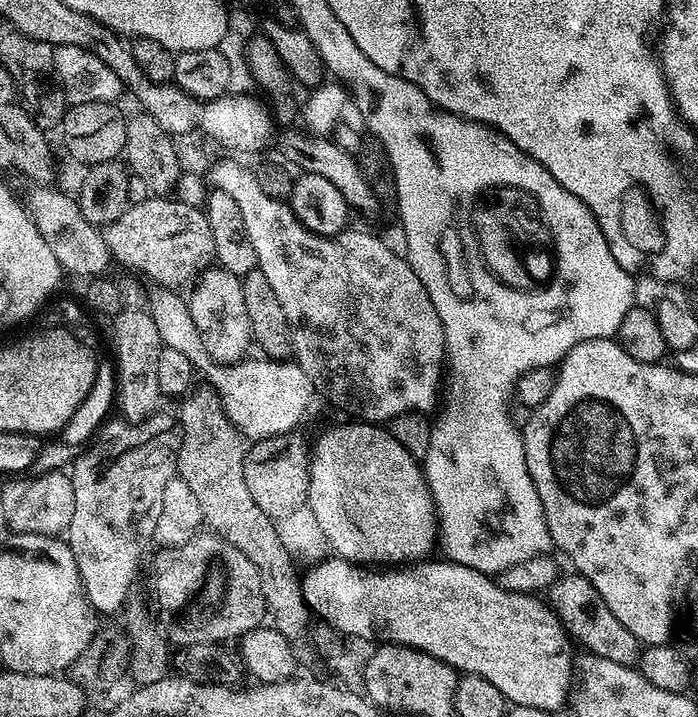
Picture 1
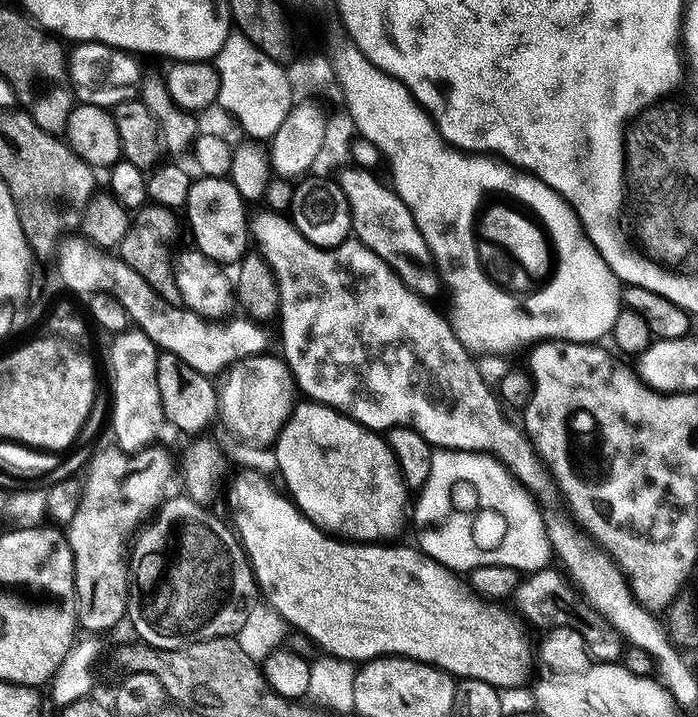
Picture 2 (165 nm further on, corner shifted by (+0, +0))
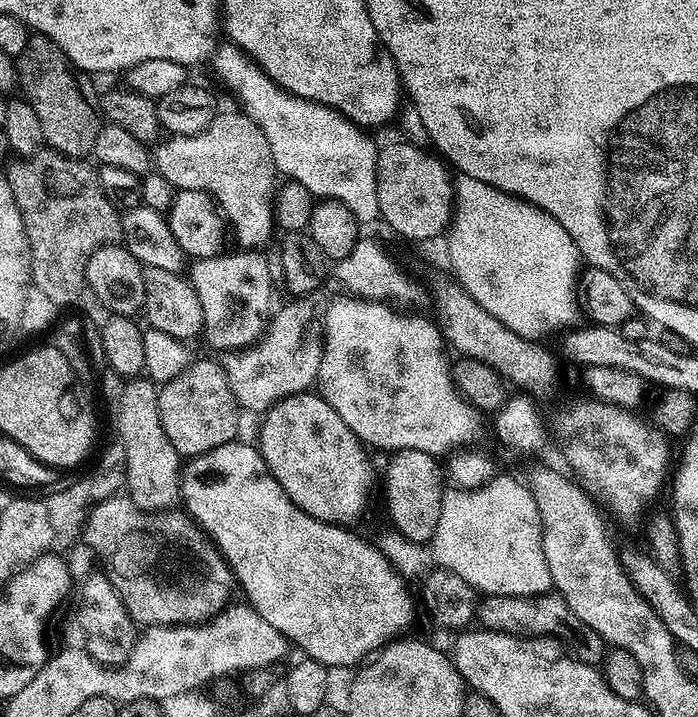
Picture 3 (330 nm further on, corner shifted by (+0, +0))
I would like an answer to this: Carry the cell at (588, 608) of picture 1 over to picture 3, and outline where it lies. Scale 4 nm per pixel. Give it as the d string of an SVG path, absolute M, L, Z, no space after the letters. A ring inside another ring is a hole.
M558 594L542 596L486 596L479 597L475 623L489 632L505 632L511 636L551 636L560 641L565 649L577 660L593 666L604 663L606 641L598 634L598 630L590 630L570 606Z

